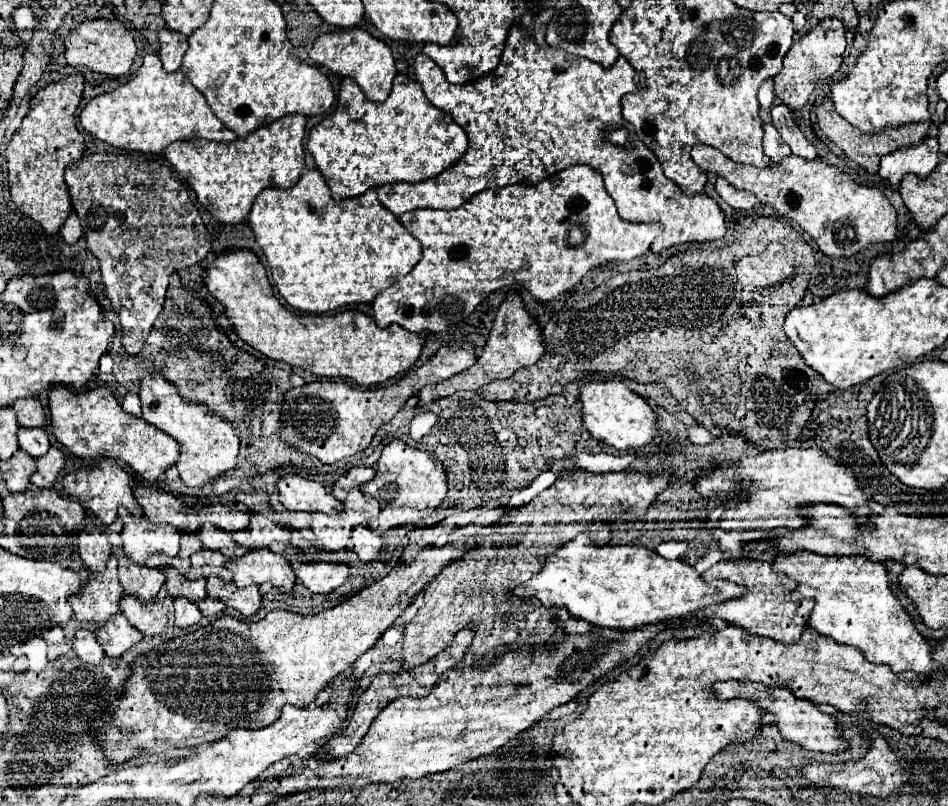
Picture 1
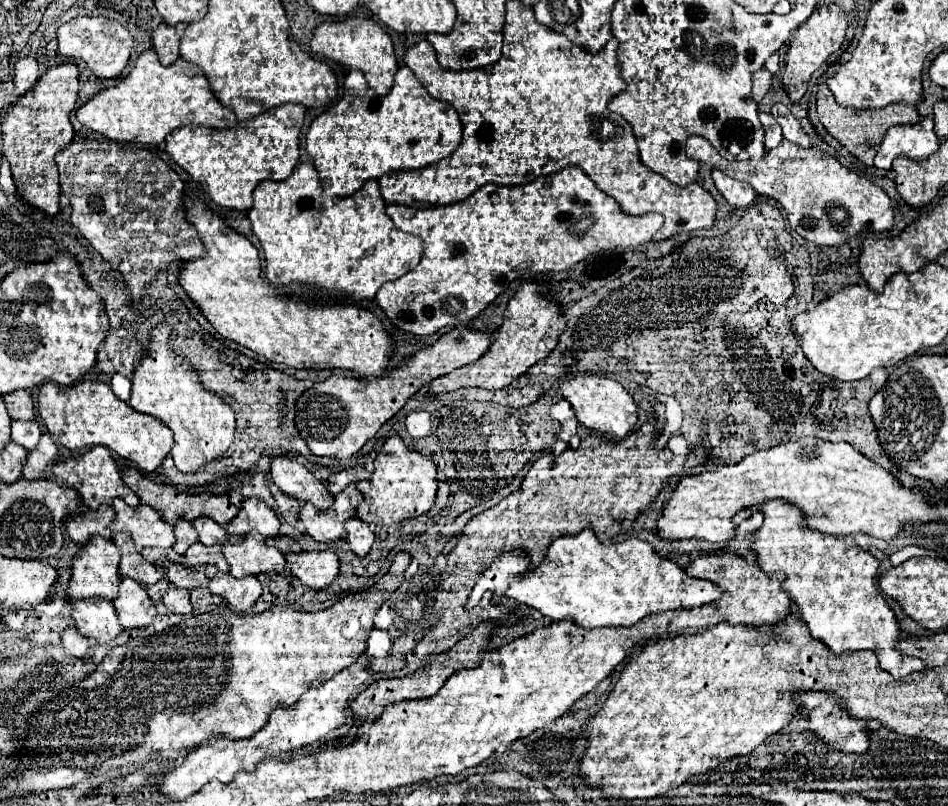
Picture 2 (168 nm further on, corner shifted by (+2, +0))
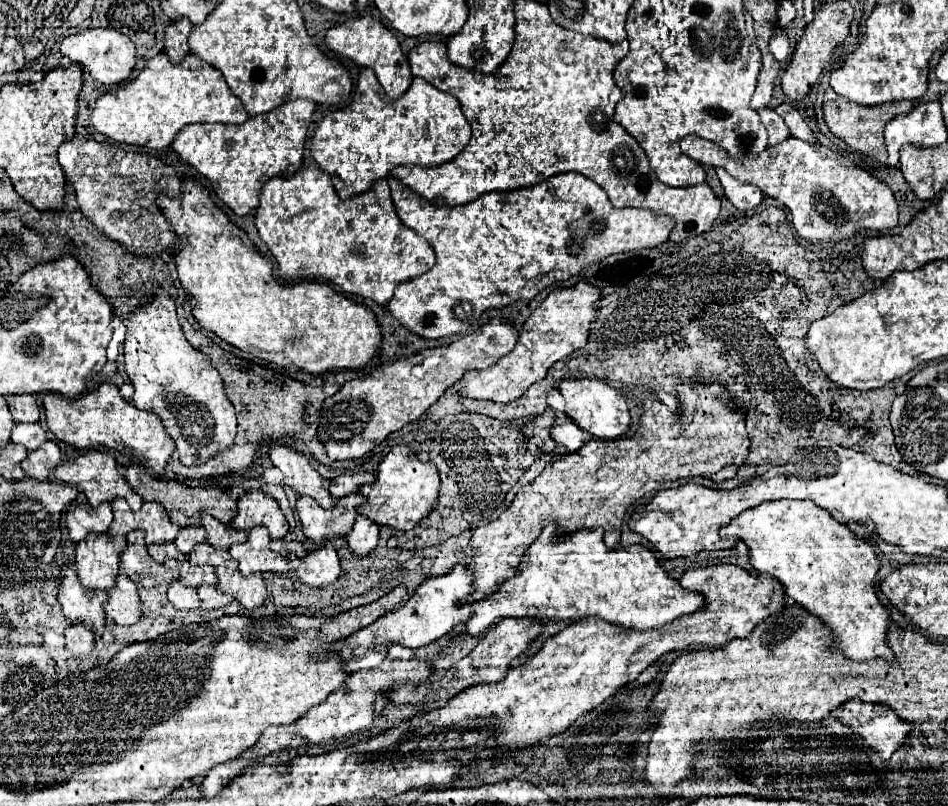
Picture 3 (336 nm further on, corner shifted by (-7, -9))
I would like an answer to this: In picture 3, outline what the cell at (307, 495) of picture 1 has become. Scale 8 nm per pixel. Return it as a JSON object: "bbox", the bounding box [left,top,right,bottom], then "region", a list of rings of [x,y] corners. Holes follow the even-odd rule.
{"bbox":[271,446,333,510],"region":[[[275,446],[271,452],[271,462],[283,472],[285,486],[295,490],[299,496],[311,496],[321,508],[329,510],[333,506],[333,496],[329,494],[323,478],[311,468],[307,458],[287,446]]]}

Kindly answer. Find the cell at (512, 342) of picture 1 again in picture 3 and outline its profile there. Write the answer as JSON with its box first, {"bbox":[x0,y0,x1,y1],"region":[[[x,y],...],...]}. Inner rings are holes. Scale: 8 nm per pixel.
{"bbox":[459,282,601,402],"region":[[[579,282],[571,288],[553,290],[527,318],[519,332],[515,348],[487,370],[469,370],[459,380],[459,394],[467,398],[483,398],[493,402],[513,402],[531,384],[539,382],[551,364],[563,360],[573,350],[579,350],[587,342],[589,324],[595,320],[595,302],[601,298],[599,290],[591,284]]]}

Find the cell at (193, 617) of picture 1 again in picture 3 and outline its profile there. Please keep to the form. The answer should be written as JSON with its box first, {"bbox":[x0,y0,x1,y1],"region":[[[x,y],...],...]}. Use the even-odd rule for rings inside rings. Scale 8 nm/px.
{"bbox":[167,580,201,610],"region":[[[179,580],[169,584],[167,598],[177,610],[197,610],[201,606],[201,600],[197,596],[197,588],[183,586]]]}

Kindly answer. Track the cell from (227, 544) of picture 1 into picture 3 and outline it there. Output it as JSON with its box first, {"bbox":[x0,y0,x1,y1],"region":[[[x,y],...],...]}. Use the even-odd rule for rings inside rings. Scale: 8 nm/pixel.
{"bbox":[201,514,231,550],"region":[[[203,514],[203,516],[201,516],[201,526],[205,528],[205,532],[207,532],[207,542],[209,542],[211,546],[225,548],[225,550],[231,548],[231,536],[229,536],[229,528],[227,528],[225,524],[221,524],[219,520],[215,520],[213,516]]]}

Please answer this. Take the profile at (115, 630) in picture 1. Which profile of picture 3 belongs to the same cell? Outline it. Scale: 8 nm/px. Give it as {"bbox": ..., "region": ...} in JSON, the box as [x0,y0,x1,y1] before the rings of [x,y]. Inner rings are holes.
{"bbox":[57,564,107,630],"region":[[[73,564],[63,568],[57,600],[63,606],[63,614],[71,622],[81,622],[89,630],[103,630],[107,626],[107,614],[103,608],[105,598],[107,592],[95,592],[79,584]]]}

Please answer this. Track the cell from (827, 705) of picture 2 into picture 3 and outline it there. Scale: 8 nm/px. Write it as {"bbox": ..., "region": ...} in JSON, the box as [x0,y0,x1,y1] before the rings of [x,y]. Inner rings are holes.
{"bbox":[839,700,911,760],"region":[[[849,700],[839,706],[839,720],[847,726],[865,746],[889,760],[891,754],[905,742],[911,724],[901,720],[891,708],[883,704],[865,704],[861,700]]]}

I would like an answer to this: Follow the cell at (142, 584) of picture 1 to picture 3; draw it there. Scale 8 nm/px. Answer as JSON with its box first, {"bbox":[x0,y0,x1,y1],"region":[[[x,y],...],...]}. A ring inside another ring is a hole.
{"bbox":[123,536,179,588],"region":[[[127,536],[127,548],[123,552],[123,572],[141,588],[153,588],[159,584],[175,582],[179,576],[179,570],[165,568],[163,564],[157,564],[149,552],[143,540],[137,542],[137,538],[143,536]]]}

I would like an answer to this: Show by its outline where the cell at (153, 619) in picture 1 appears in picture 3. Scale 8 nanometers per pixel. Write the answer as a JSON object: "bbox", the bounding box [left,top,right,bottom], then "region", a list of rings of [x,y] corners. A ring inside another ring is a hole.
{"bbox":[105,574,143,626],"region":[[[119,574],[115,580],[115,588],[109,590],[105,612],[107,612],[107,618],[119,626],[133,626],[141,620],[143,604],[139,600],[137,586],[125,574]]]}

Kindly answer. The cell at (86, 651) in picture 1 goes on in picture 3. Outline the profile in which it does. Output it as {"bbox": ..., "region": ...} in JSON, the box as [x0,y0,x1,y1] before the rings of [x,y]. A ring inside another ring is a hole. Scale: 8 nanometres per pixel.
{"bbox":[65,624,95,656],"region":[[[75,624],[75,626],[69,626],[65,630],[65,638],[67,638],[67,650],[73,654],[73,656],[85,656],[85,654],[91,654],[93,648],[95,648],[95,638],[93,638],[93,632],[81,624]]]}

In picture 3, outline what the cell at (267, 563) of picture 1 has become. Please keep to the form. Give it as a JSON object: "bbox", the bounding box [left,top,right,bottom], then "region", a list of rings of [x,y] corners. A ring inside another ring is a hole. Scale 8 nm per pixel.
{"bbox":[229,526,289,576],"region":[[[257,526],[249,532],[247,542],[229,548],[231,558],[239,562],[239,572],[249,576],[253,572],[289,572],[289,562],[269,548],[269,532]]]}

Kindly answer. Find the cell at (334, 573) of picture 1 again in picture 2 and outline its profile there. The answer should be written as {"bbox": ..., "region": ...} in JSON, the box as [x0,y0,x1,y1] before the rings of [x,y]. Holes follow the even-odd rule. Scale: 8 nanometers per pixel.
{"bbox":[288,549,338,589],"region":[[[332,549],[300,551],[288,555],[294,577],[312,589],[324,589],[338,577],[338,555]]]}

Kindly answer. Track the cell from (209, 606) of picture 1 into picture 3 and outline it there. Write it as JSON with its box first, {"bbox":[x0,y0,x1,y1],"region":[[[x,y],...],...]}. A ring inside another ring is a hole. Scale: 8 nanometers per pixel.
{"bbox":[199,586,233,610],"region":[[[201,586],[199,588],[199,598],[201,598],[201,610],[215,610],[215,608],[223,608],[229,602],[233,602],[231,596],[219,592],[215,586]]]}

